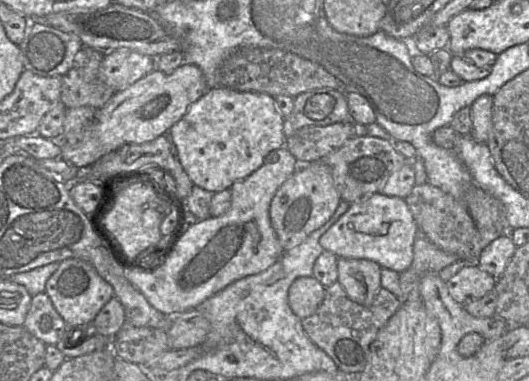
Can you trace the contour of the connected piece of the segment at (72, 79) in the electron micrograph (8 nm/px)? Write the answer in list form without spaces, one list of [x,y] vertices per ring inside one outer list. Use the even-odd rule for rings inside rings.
[[[82,46],[74,57],[73,65],[61,77],[59,101],[66,109],[89,106],[101,109],[115,93],[98,78],[98,69],[104,52]]]

